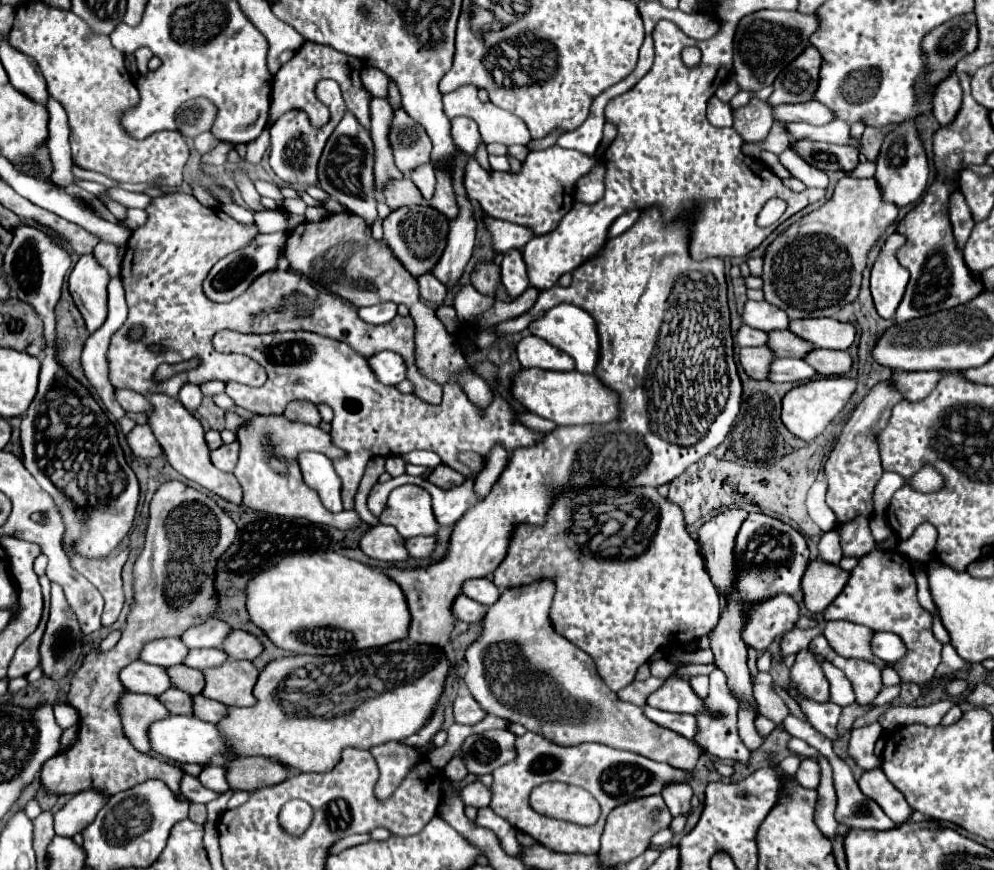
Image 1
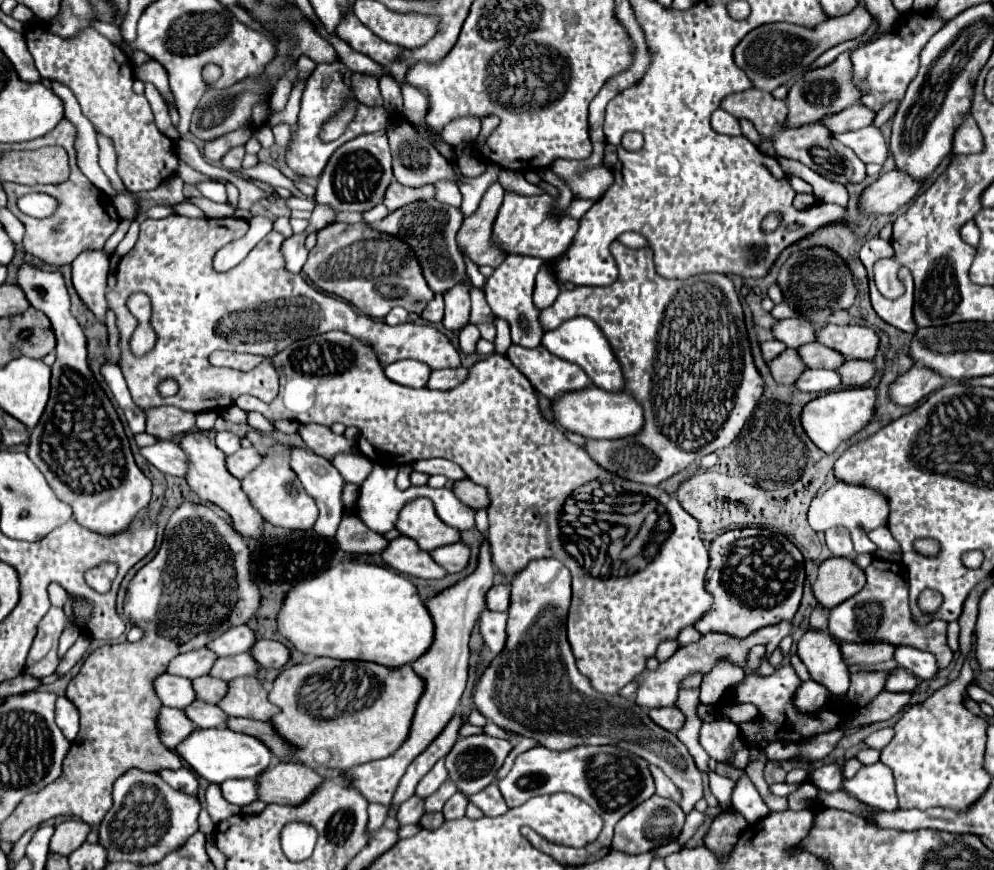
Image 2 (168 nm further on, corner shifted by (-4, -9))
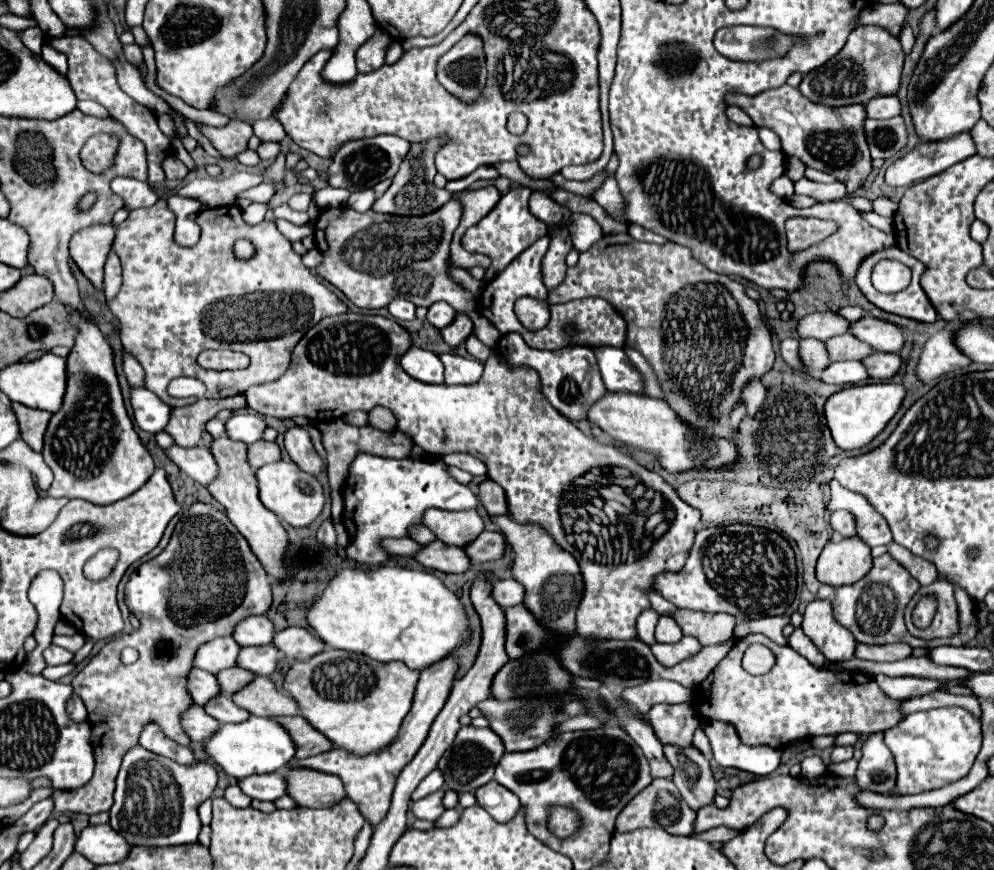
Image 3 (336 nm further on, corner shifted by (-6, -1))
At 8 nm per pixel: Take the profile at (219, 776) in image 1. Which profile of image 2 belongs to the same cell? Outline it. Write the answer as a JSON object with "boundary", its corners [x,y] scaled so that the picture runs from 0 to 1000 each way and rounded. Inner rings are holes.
{"boundary":[[[227,897],[221,908],[223,915],[237,926],[247,926],[258,920],[258,897]]]}

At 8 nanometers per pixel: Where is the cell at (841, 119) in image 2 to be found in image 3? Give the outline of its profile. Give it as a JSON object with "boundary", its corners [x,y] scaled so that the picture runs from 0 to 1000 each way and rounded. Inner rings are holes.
{"boundary":[[[883,110],[871,120],[873,136],[897,136],[907,129],[903,110]]]}

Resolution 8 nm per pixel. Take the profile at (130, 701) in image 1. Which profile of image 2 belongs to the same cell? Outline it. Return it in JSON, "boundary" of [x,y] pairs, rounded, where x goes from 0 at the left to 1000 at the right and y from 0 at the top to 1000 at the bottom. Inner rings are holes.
{"boundary":[[[163,811],[157,830],[159,830],[159,846],[163,846],[163,855],[167,855],[167,860],[173,862],[195,839],[195,832],[187,825],[187,821],[177,814]]]}

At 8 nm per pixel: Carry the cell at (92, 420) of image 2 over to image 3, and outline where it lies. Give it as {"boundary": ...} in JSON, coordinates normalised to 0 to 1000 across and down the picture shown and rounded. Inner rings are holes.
{"boundary":[[[76,361],[74,366],[80,382],[68,409],[68,448],[62,469],[52,478],[44,501],[42,524],[54,543],[48,570],[113,579],[143,561],[157,536],[127,476],[111,393],[95,370]]]}

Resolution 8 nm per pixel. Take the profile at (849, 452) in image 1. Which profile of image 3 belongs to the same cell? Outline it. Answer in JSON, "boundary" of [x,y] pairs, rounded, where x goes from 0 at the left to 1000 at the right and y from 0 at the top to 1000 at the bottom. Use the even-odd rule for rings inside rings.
{"boundary":[[[954,372],[950,379],[942,382],[930,398],[926,418],[922,423],[924,434],[928,439],[936,439],[940,434],[946,434],[954,428],[960,428],[964,423],[974,421],[978,414],[970,409],[962,398],[960,398],[960,384],[966,372]]]}

